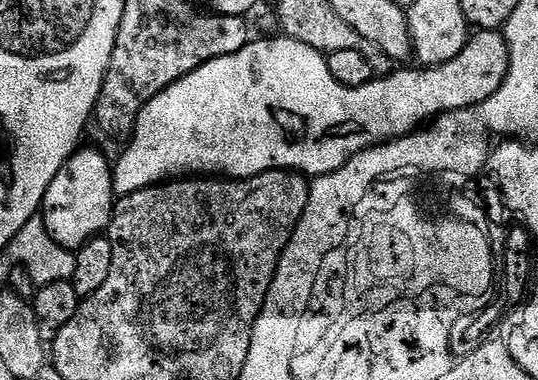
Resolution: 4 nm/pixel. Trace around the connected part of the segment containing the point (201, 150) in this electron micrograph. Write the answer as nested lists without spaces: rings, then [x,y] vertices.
[[[477,30],[470,33],[469,43],[463,48],[463,52],[459,52],[459,56],[455,56],[455,60],[451,60],[447,64],[432,68],[416,68],[417,70],[397,68],[392,74],[374,77],[373,81],[363,84],[359,88],[350,88],[339,84],[335,80],[335,76],[331,76],[329,59],[326,55],[320,54],[315,48],[311,48],[307,44],[299,44],[284,36],[276,37],[270,42],[250,41],[248,46],[231,56],[211,60],[152,98],[145,105],[140,116],[137,117],[137,125],[133,127],[133,133],[127,142],[129,147],[122,152],[118,162],[112,163],[114,195],[124,196],[131,192],[139,192],[148,186],[160,186],[174,180],[185,180],[190,176],[216,176],[221,180],[240,180],[254,178],[263,172],[271,172],[272,170],[287,170],[306,176],[330,174],[343,168],[343,164],[347,164],[359,152],[369,150],[372,146],[382,146],[385,142],[392,142],[394,138],[403,138],[406,134],[412,134],[422,124],[441,117],[442,114],[449,114],[452,110],[468,110],[469,107],[477,106],[483,100],[495,96],[495,92],[499,92],[499,88],[509,71],[509,49],[504,33],[501,30]]]

